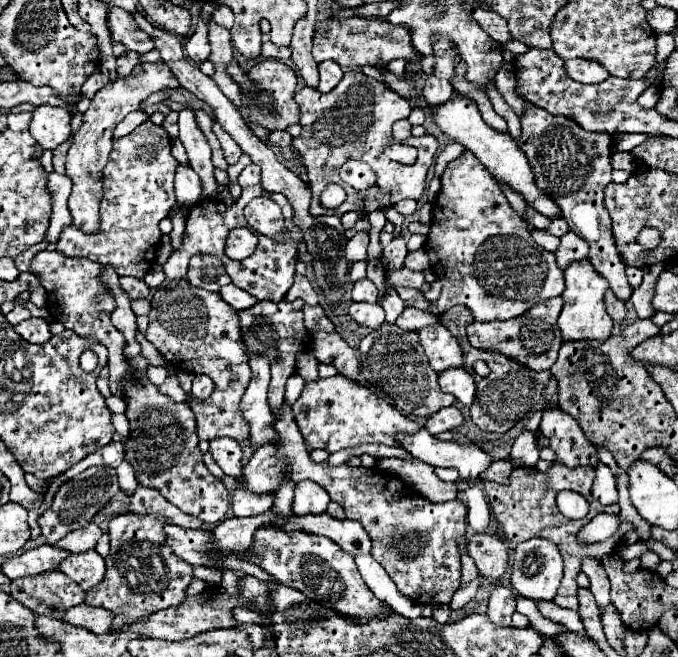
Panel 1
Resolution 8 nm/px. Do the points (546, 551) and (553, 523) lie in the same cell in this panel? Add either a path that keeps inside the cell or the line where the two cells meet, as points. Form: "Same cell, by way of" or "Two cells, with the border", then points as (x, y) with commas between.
Two cells, with the border (513, 549), (519, 542), (536, 536), (547, 538), (547, 540), (554, 542), (558, 546), (564, 562), (564, 574), (553, 601)

